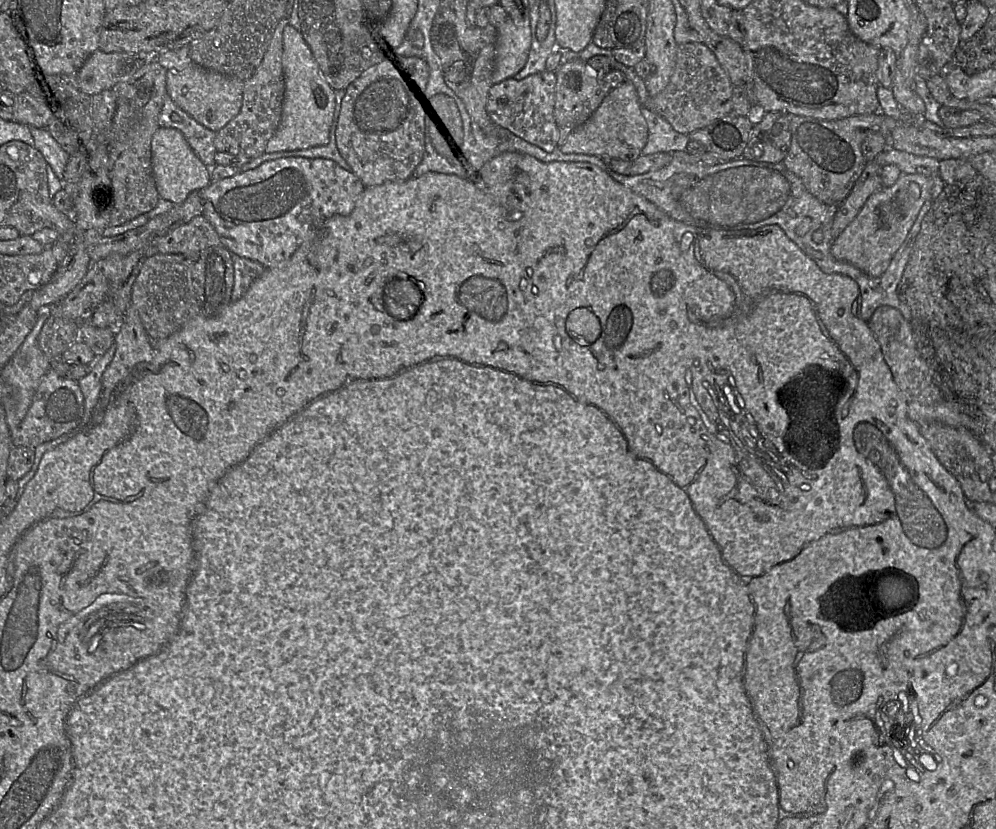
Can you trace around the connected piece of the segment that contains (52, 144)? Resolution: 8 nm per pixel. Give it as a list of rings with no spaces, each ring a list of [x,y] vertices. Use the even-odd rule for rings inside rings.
[[[29,127],[29,131],[34,142],[33,147],[41,153],[47,165],[62,181],[70,155],[60,147],[46,128]]]

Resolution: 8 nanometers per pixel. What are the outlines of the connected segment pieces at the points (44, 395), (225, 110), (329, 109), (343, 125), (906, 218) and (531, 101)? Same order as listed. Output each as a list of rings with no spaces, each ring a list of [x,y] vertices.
[[[52,369],[43,376],[32,403],[15,432],[11,434],[13,446],[35,448],[54,440],[80,425],[84,410],[84,397],[77,381],[60,377]]]
[[[194,63],[177,70],[167,70],[166,91],[173,102],[204,127],[218,132],[240,111],[244,82],[205,69]]]
[[[291,25],[283,31],[282,67],[284,98],[279,126],[268,141],[265,152],[303,150],[326,145],[335,108],[335,91],[321,76],[319,66],[302,33]]]
[[[390,50],[380,63],[345,90],[335,128],[337,149],[365,187],[407,180],[423,155],[422,103],[429,81],[427,60],[417,53]]]
[[[901,173],[892,186],[874,192],[854,220],[834,239],[831,245],[834,258],[852,264],[869,276],[881,276],[907,238],[921,207],[934,195],[937,185],[935,177]]]
[[[547,70],[531,74],[521,80],[508,78],[491,86],[487,112],[495,124],[546,152],[552,152],[558,146],[559,139],[554,117],[555,88],[556,74]]]

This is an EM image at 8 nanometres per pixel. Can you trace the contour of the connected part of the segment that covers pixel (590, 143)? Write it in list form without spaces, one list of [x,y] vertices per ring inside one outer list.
[[[626,79],[605,96],[600,106],[585,123],[576,127],[567,136],[560,150],[565,154],[609,156],[633,162],[641,155],[648,141],[648,126],[641,108],[642,104],[639,102],[635,86]]]

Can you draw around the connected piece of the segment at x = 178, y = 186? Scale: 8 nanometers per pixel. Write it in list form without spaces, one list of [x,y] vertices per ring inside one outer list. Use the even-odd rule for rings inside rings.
[[[161,128],[153,134],[151,163],[159,197],[175,205],[182,204],[194,190],[202,190],[210,182],[210,168],[206,167],[187,143],[183,134],[174,128]]]

